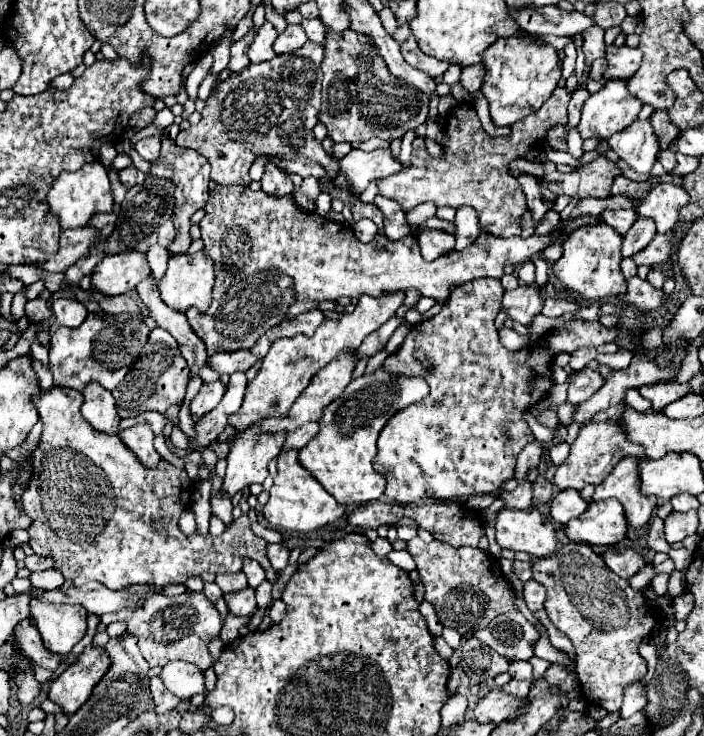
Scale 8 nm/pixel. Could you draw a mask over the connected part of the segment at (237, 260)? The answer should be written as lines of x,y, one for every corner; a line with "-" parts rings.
216,185
212,191
210,191
210,199
204,207
206,215
204,219
200,221
199,227
202,229
202,241
204,241
204,253
214,261
214,267
216,267
216,283
214,283
214,295
212,297
212,305
210,309
196,319
190,317
190,325
192,329
196,331
196,335
206,343
206,349
208,349
208,357
212,357
214,353
218,351
238,351
238,349
250,349
250,345
254,345
254,341
258,337
262,337
262,333
266,333
266,329
294,317
294,313
306,313
314,307
318,307
320,301
330,301
330,299
338,299
338,297
360,297
360,295
386,295
386,293
396,293
396,291
408,291
408,289
416,289
420,295
424,297
436,297
436,301
446,301
448,299
448,289
454,285
462,285
466,281
474,281
478,277
496,277
500,279
504,275
504,267
506,265
522,265
526,261
530,261
532,257
540,255
546,247
552,245
550,237
554,237
554,233
548,233
548,235
530,235
530,237
508,237
508,239
502,239
502,237
494,237
494,235
478,235
478,239
474,241
474,245
470,245
470,249
464,249
464,251
452,251
448,253
446,257
438,257
438,261
426,261
422,259
422,253
418,249
418,239
414,235
410,237
404,237
400,241
388,241
384,235
376,235
370,243
360,243
356,239
356,235
352,233
352,229
346,225
346,223
336,223
336,221
328,221
326,217
318,215
318,213
308,213
308,211
300,211
300,207
294,203
292,195
284,195
284,197
276,197
276,195
268,195
264,193
262,189
258,191
252,191
248,185

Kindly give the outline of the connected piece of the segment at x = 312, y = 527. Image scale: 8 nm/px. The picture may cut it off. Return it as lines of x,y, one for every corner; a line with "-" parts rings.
282,451
278,455
278,473
274,477
274,487
270,489
270,499
264,505
262,513
264,513
266,525
272,529
314,533
314,531
322,529
324,525
330,525
330,523
342,519
342,515
346,513
346,507
336,503
334,497
330,497
322,489
322,485
318,485
318,481
314,481
314,477
300,465
296,451
288,451
288,453

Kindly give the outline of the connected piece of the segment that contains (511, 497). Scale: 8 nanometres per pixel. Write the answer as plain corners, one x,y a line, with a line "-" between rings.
518,485
514,491
500,491
506,509
528,509
532,505
532,485

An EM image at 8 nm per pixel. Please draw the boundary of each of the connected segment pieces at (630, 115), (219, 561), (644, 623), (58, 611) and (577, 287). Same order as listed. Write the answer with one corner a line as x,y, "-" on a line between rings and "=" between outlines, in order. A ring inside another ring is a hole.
606,81
598,93
584,101
578,131
582,139
608,139
632,125
638,119
640,109
642,103
628,93
626,81
=
52,387
42,389
34,397
34,405
40,411
40,421
44,423
42,439
38,449
32,453
32,477
22,495
22,503
26,515
32,517
30,547
36,555
52,557
54,569
64,575
72,585
84,585
86,581
100,581
110,589
122,589
134,583
158,585
166,587
172,583
186,583
188,577
200,577
202,573
234,573
242,569
242,559
256,559
264,571
266,579
272,583
276,579
276,571
272,569
266,557
268,541
256,537
250,529
248,511
250,505
246,497
242,497
242,517
232,523
220,537
204,537
204,535
184,535
178,529
178,517
186,509
182,503
182,469
174,467
168,461
160,461
158,469
146,469
138,465
136,455
114,435
108,437
104,433
94,431
94,427
84,421
80,415
82,393
68,387
=
568,543
564,545
564,553
554,553
550,557
544,557
542,561
536,561
532,565
532,579
542,583
548,591
544,603
548,619
558,631
570,637
576,649
576,673
580,679
582,695
588,697
588,703
600,705
610,713
618,711
624,699
624,689
632,683
638,683
646,675
646,661
638,653
638,649
642,641
652,639
654,629
660,625
660,615
650,605
646,605
644,595
640,591
634,591
626,579
618,577
616,573
610,573
602,557
586,543
-
562,583
564,591
554,591
=
30,587
32,597
30,613
32,623
38,627
38,633
48,651
58,655
68,655
72,647
86,635
86,609
82,605
54,605
38,599
44,589
=
606,223
576,229
564,241
564,255
554,263
552,271
556,279
568,287
568,291
578,293
590,301
606,301
626,295
626,277
620,271
622,261
622,235

